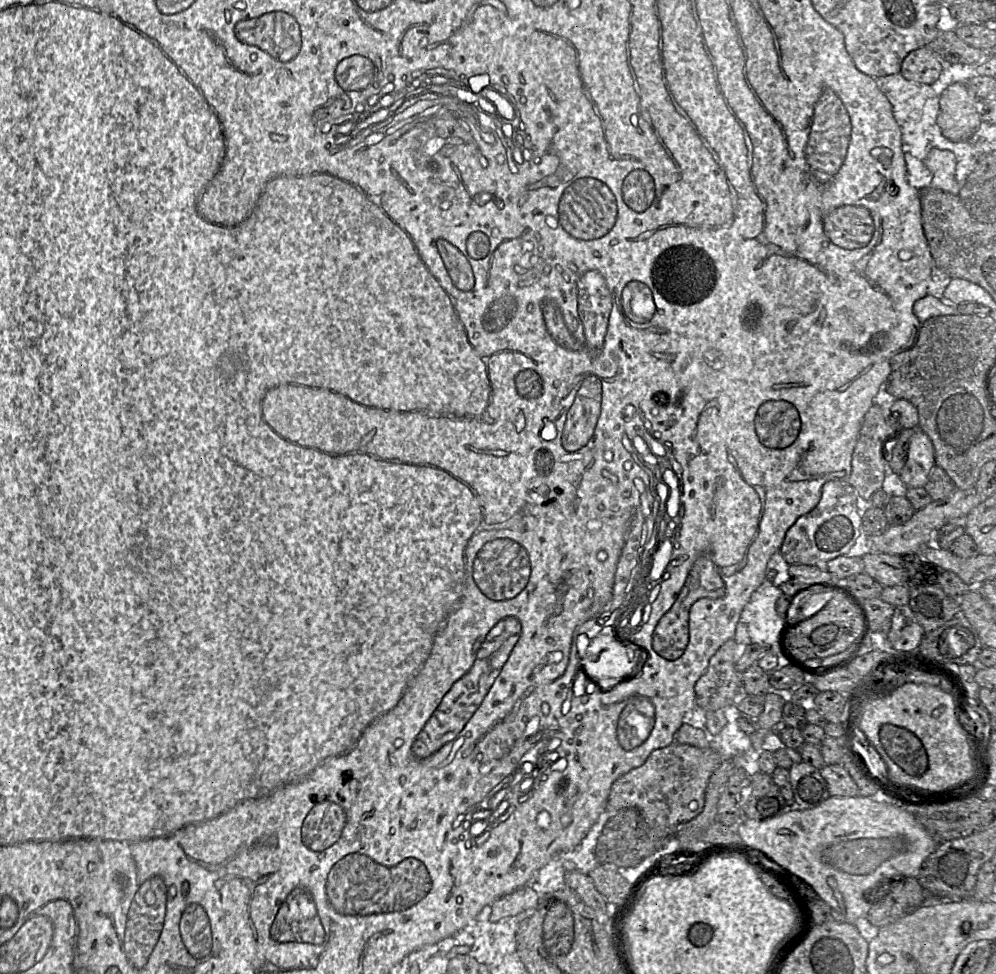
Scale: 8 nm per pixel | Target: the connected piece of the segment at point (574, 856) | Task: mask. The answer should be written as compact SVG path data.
M594 824L578 846L561 852L556 857L562 861L566 871L577 870L588 875L601 864L595 856L597 839L597 824Z

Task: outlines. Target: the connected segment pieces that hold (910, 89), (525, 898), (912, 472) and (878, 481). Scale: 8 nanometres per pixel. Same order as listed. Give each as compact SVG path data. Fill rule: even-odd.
M943 61L942 73L939 79L931 85L909 81L900 73L875 78L877 86L892 105L893 115L901 128L907 180L912 187L919 190L931 187L933 174L925 164L929 151L933 148L952 149L952 143L954 143L943 135L937 124L941 93L951 84L967 83L977 76L976 66Z
M524 886L516 891L495 900L490 905L490 922L518 915L536 907L540 895L531 886Z
M917 429L910 439L907 460L899 477L907 488L924 488L934 465L933 444L927 434Z
M874 404L864 416L859 438L852 454L851 475L848 479L848 484L860 498L870 500L873 494L882 488L889 464L883 458L883 445L895 435L897 435L897 430L895 422L890 419L890 411L884 411Z

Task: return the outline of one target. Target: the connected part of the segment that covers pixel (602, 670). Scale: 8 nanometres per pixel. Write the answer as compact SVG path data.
M606 627L592 639L581 640L581 665L585 673L595 681L628 677L631 663L629 654L636 651L633 642L622 642L612 627Z

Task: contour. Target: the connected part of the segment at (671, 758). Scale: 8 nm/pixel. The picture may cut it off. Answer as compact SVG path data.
M674 742L657 749L644 764L622 775L612 784L606 811L634 808L652 829L679 827L702 812L708 782L721 763L722 757L711 748Z

